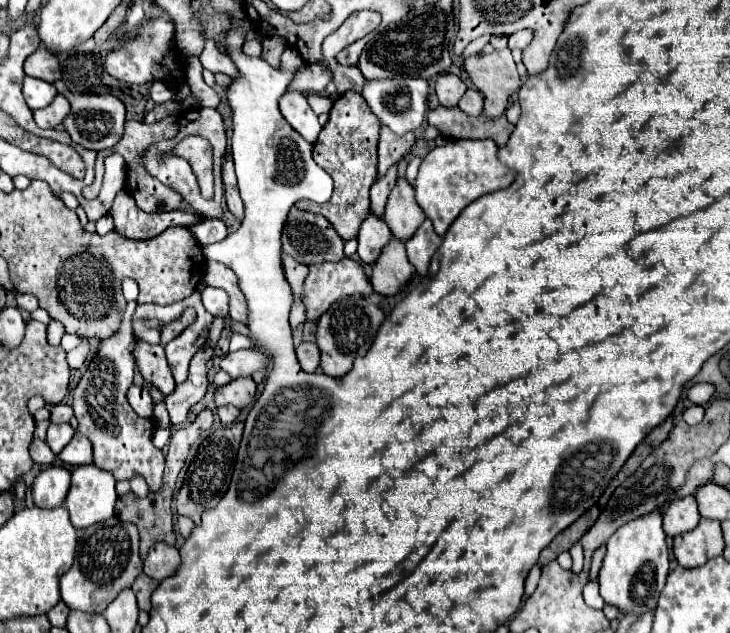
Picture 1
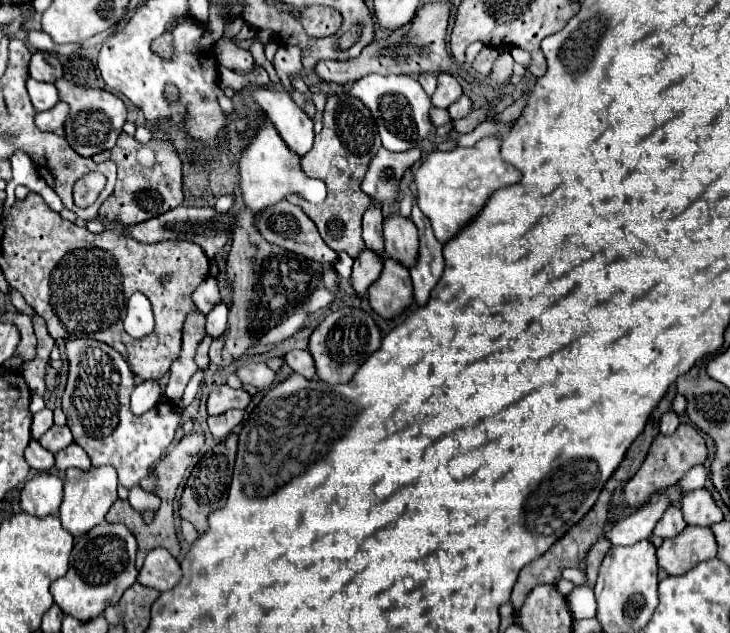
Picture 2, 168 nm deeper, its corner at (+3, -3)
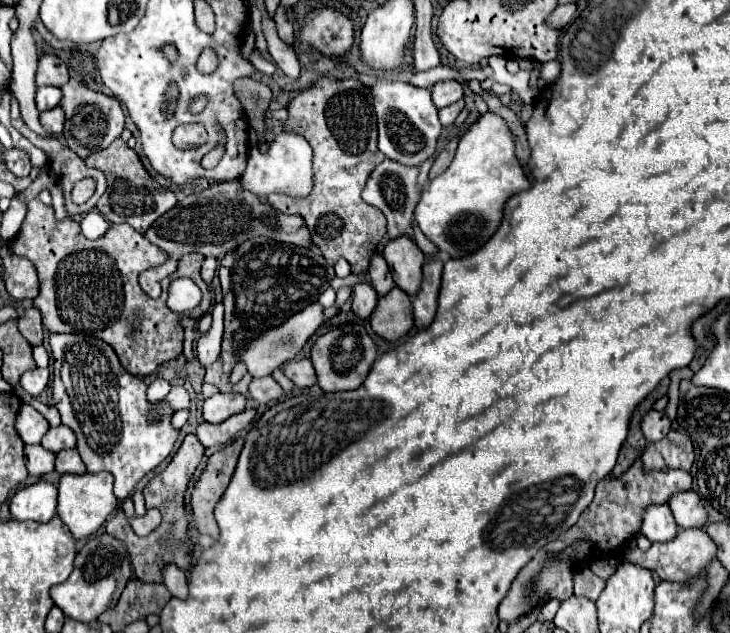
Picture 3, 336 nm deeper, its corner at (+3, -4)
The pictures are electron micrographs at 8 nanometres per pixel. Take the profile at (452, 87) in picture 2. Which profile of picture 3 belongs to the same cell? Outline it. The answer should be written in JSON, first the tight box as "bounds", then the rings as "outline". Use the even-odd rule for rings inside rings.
{"bounds":[431,81,463,109],"outline":[[[441,81],[431,87],[433,103],[437,109],[443,109],[459,99],[463,99],[463,85],[459,81]]]}

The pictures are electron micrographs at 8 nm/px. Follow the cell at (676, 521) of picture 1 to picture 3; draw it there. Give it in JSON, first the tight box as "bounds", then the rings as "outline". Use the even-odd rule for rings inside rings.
{"bounds":[641,505,679,543],"outline":[[[649,505],[643,513],[641,535],[645,535],[651,543],[655,541],[669,541],[677,535],[679,527],[671,515],[669,505]]]}

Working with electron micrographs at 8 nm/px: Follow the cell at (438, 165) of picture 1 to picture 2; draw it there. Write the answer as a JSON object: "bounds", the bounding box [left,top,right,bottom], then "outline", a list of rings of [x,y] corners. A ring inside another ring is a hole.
{"bounds":[417,136,521,242],"outline":[[[487,136],[471,148],[457,146],[449,152],[435,150],[417,168],[417,206],[431,220],[435,238],[439,242],[451,240],[475,214],[479,214],[487,202],[487,196],[491,196],[497,188],[505,188],[521,180],[519,170],[501,160],[499,146],[501,142],[497,136]]]}

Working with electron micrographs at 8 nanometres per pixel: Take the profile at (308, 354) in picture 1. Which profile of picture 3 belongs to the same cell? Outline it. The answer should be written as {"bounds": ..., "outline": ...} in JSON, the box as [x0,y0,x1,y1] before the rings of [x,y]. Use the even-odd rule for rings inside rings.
{"bounds":[283,359,317,387],"outline":[[[309,359],[291,361],[289,365],[285,365],[283,373],[285,373],[297,387],[311,387],[311,385],[317,383],[315,369],[313,369],[313,365],[311,365]]]}

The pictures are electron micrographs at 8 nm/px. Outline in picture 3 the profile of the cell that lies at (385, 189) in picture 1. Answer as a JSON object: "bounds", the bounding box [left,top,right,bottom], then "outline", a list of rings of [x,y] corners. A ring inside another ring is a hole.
{"bounds":[369,253,395,297],"outline":[[[373,253],[371,255],[371,265],[369,265],[369,281],[371,281],[371,287],[377,291],[379,297],[387,295],[395,283],[393,283],[393,277],[391,277],[391,271],[383,259],[381,253]]]}

